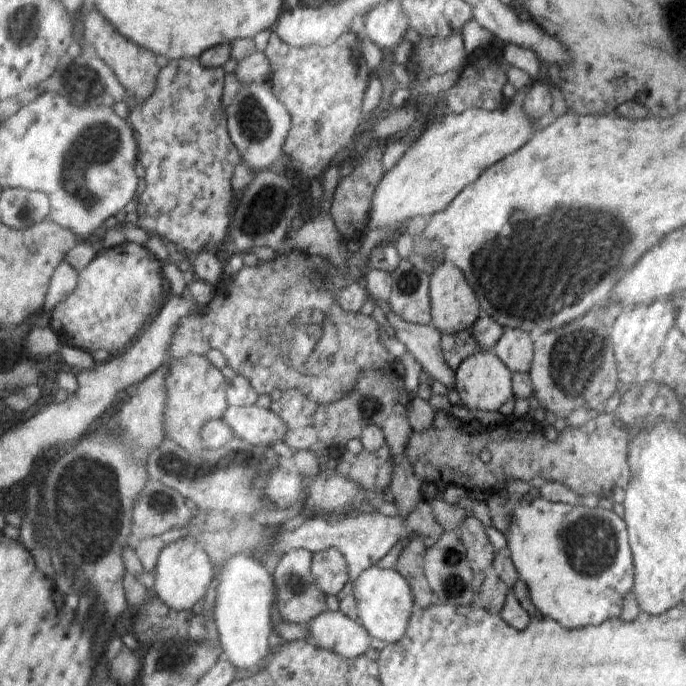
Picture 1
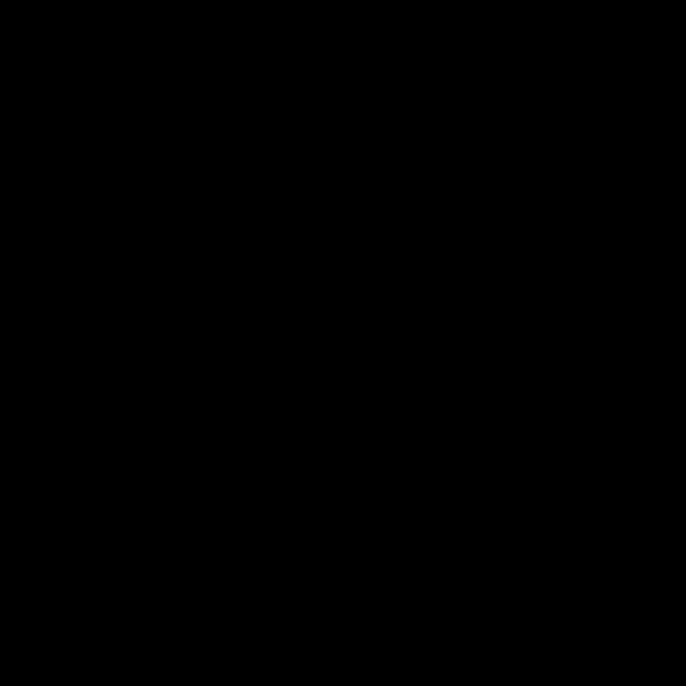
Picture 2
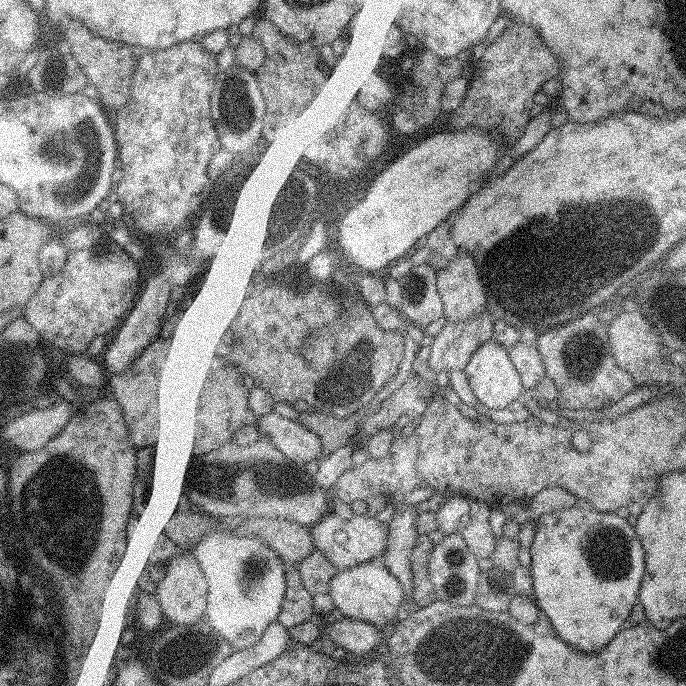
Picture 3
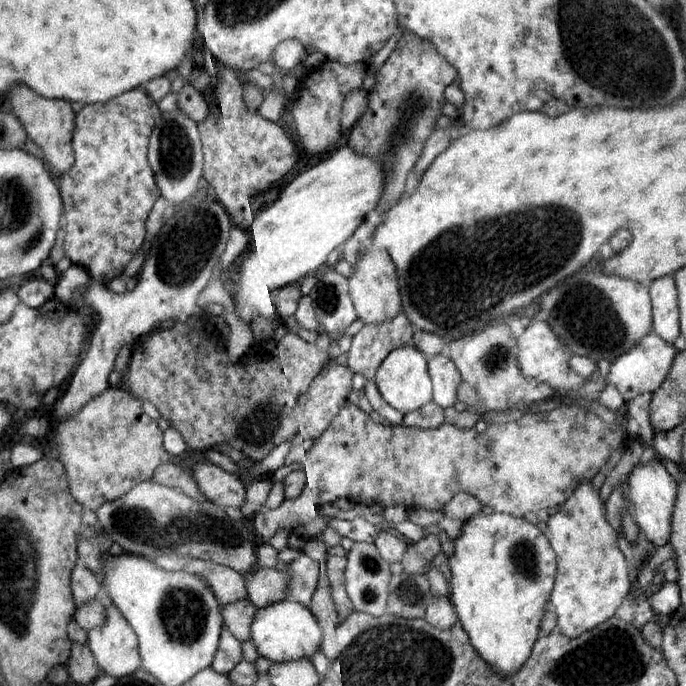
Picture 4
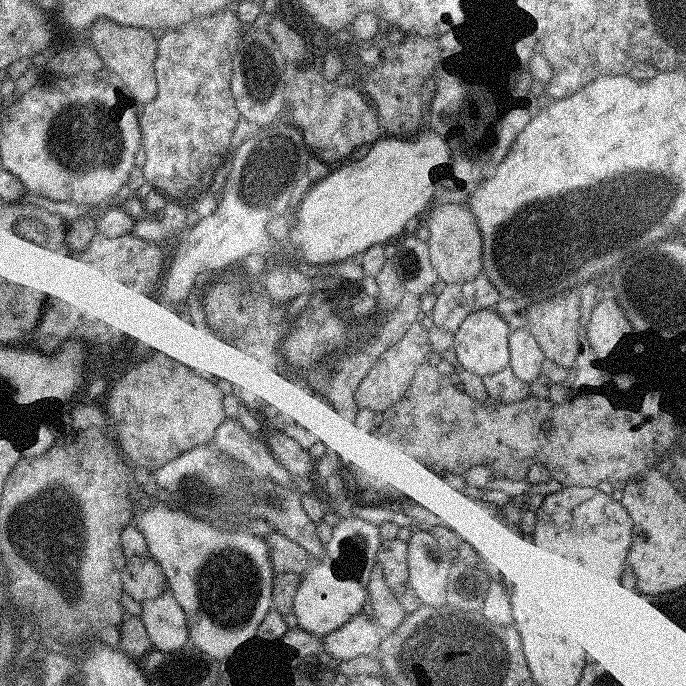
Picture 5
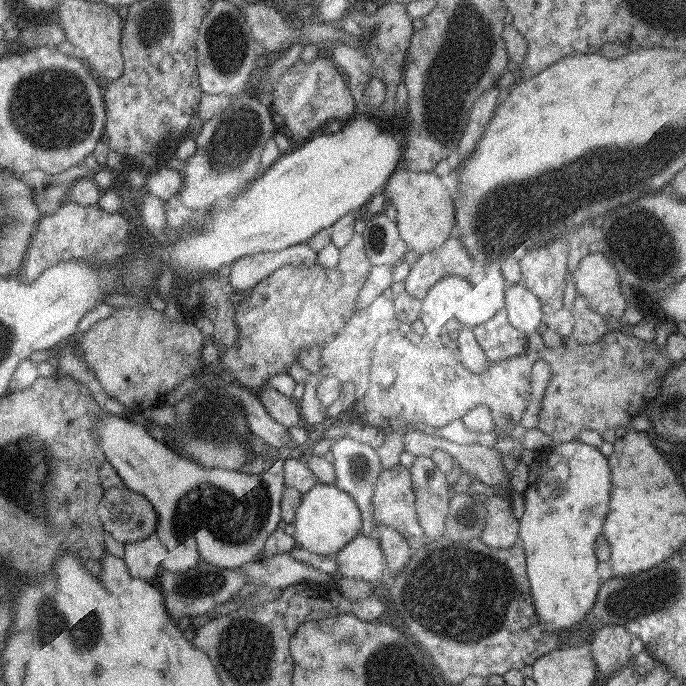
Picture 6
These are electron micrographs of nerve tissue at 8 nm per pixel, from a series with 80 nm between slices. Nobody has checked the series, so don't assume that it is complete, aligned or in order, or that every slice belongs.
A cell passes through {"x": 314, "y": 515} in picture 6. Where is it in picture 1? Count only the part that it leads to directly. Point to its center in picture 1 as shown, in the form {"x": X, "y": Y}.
{"x": 385, "y": 601}

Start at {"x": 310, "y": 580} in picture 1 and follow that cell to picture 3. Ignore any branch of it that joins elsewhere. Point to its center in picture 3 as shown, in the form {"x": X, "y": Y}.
{"x": 298, "y": 608}

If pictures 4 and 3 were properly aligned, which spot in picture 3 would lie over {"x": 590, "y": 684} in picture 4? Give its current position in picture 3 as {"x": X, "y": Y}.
{"x": 671, "y": 679}

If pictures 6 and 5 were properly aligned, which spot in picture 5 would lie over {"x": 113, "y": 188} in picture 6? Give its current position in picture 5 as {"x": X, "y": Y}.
{"x": 145, "y": 214}

